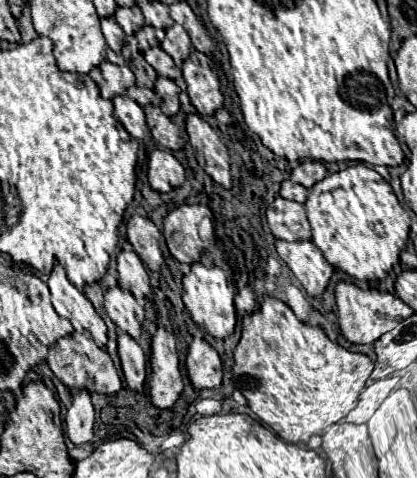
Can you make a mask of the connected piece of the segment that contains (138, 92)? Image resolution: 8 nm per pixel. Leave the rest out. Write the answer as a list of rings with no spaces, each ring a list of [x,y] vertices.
[[[133,85],[133,87],[129,87],[127,95],[129,95],[133,101],[137,101],[141,107],[145,107],[147,103],[157,103],[155,91],[153,91],[153,89],[147,89],[147,87],[137,87],[137,85]]]

